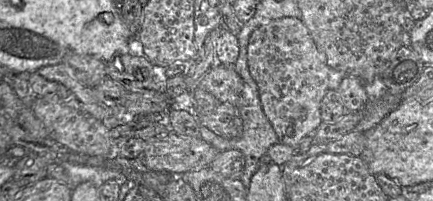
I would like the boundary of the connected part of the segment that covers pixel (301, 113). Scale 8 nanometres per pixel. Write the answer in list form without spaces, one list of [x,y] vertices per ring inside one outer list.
[[[296,18],[273,20],[257,28],[247,46],[247,64],[255,81],[262,109],[276,132],[279,143],[297,148],[303,138],[313,135],[322,124],[321,104],[329,90],[329,70],[326,57],[321,53],[305,24]]]

